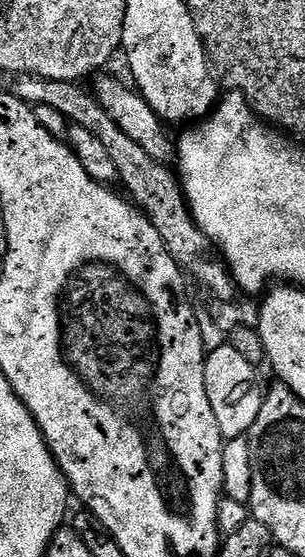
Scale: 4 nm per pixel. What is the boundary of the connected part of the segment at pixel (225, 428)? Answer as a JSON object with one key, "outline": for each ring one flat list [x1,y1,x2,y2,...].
{"outline":[[221,343,218,349,210,348,205,359,203,379,207,387,207,399,211,403,211,411,215,411,215,423,219,423,219,431,225,441,233,441,236,437,245,437,250,427,259,419,263,388,257,378,258,366,247,363,241,358,239,351,227,343]]}

